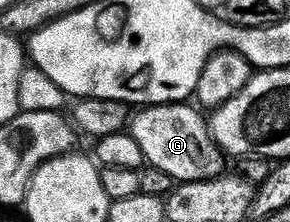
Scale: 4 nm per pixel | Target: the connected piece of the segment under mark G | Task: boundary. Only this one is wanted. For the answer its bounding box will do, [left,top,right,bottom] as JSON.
[128,102,227,183]

